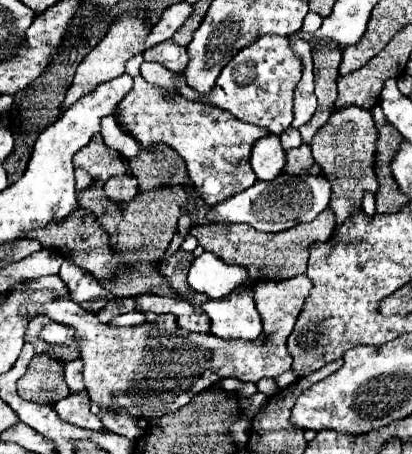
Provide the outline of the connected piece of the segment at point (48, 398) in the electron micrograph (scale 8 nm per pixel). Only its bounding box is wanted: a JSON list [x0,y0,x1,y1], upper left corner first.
[17,354,71,406]

